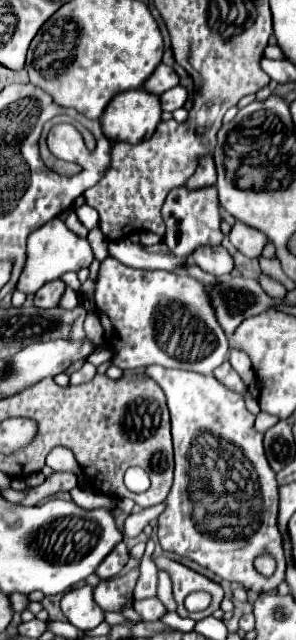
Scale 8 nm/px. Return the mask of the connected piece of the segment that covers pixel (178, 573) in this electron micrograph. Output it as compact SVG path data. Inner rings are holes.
M157 557L157 559L155 559L155 565L157 565L159 569L165 569L165 571L171 575L173 595L176 603L177 601L183 603L185 597L187 597L189 593L193 593L193 591L209 591L209 593L211 593L213 603L211 603L205 611L201 611L201 613L189 613L185 607L179 609L179 605L177 605L177 613L181 617L191 617L191 619L195 619L195 621L201 621L201 619L213 615L213 611L219 609L219 603L221 603L221 599L223 599L223 589L221 589L219 583L215 583L215 581L207 579L205 575L201 575L201 573L197 573L197 571L193 571L193 569L181 565L181 563L177 563L177 561L173 561L173 559L167 559L167 557Z

